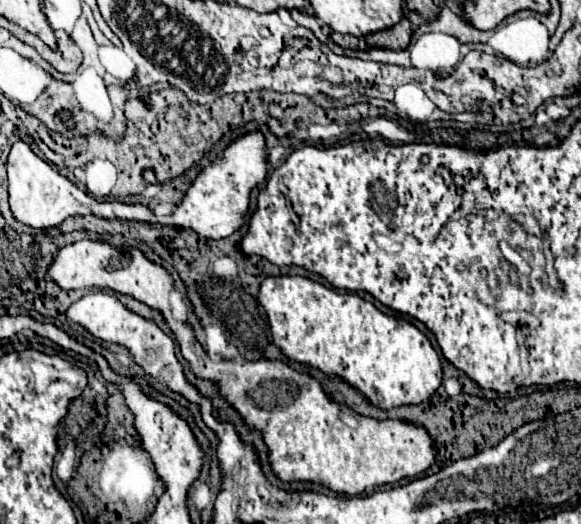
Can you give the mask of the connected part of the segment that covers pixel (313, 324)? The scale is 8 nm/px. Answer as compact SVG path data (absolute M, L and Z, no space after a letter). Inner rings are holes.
M300 275L266 277L258 293L272 325L272 339L292 361L338 375L382 409L422 403L442 383L438 353L408 319L384 315L354 293L338 293Z

